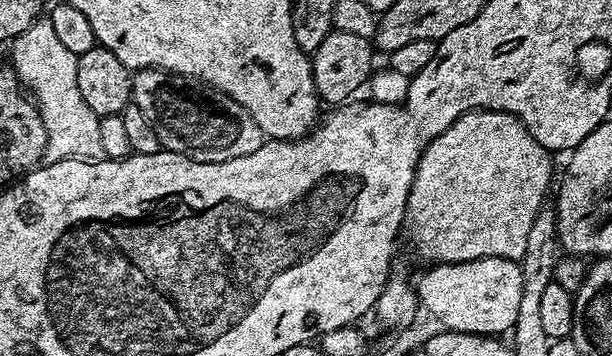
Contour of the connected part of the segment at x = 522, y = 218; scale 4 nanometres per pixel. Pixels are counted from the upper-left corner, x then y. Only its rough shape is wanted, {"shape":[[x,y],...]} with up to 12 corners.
{"shape":[[500,110],[424,149],[424,264],[526,252],[553,155]]}

